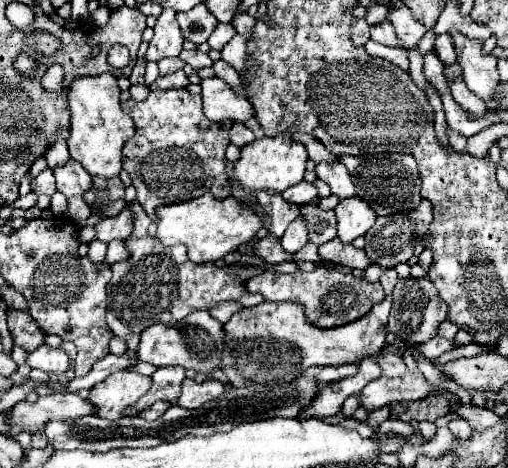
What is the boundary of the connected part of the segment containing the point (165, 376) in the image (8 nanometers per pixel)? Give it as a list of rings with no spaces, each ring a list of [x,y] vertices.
[[[159,367],[153,373],[151,389],[141,399],[137,399],[137,403],[127,407],[127,411],[123,411],[123,415],[125,417],[137,417],[141,411],[149,409],[159,399],[167,399],[167,401],[179,399],[183,379],[185,379],[183,367]]]

